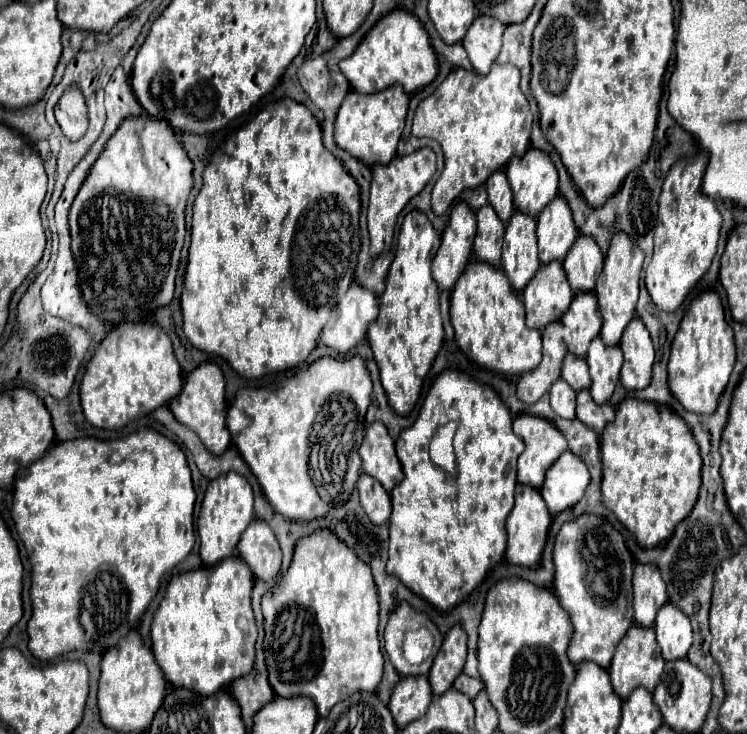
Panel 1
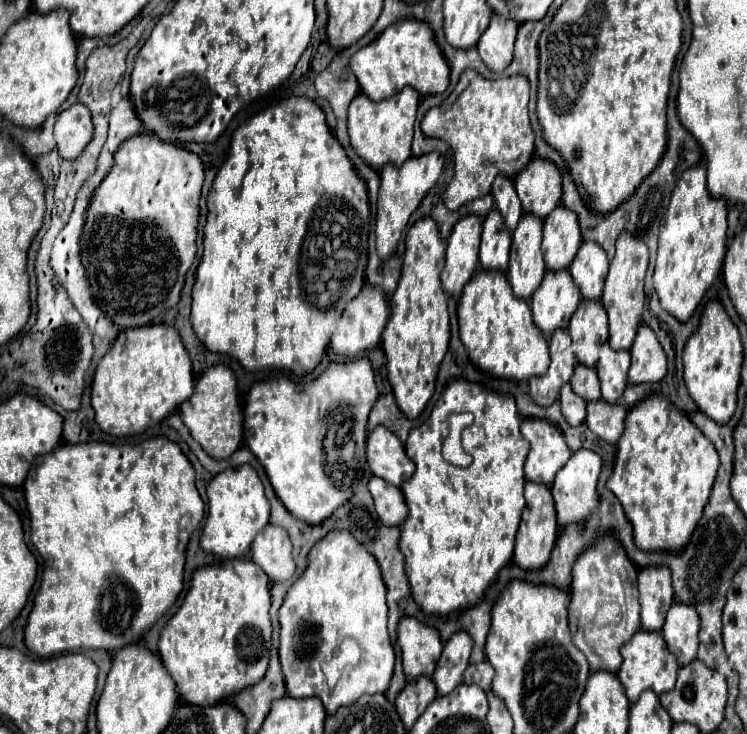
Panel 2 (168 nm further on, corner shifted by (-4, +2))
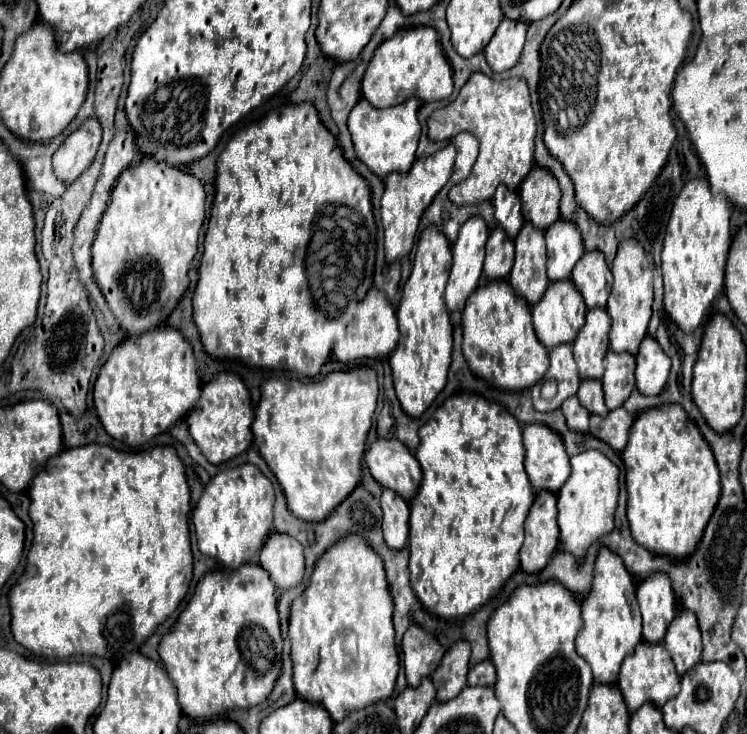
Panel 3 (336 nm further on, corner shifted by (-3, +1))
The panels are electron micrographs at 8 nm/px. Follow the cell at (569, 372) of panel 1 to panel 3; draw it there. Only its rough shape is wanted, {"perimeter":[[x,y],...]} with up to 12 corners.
{"perimeter":[[582,381],[578,399],[590,413],[608,415],[600,381]]}

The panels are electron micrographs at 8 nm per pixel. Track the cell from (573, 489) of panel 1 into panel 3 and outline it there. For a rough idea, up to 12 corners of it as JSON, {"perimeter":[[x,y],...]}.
{"perimeter":[[602,451],[570,459],[558,491],[562,549],[584,559],[614,531],[620,469]]}

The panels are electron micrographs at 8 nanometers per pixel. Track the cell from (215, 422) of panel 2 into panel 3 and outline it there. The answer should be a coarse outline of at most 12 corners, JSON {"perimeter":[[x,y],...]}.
{"perimeter":[[218,373],[186,417],[202,455],[220,465],[252,445],[252,401]]}

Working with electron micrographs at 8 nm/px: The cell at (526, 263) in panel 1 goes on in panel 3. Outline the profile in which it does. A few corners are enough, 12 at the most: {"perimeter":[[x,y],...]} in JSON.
{"perimeter":[[524,223],[508,283],[536,305],[546,277],[544,231]]}

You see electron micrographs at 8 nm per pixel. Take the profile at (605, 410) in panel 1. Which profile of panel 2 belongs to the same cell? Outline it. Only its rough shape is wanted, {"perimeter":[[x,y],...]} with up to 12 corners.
{"perimeter":[[605,400],[587,402],[585,424],[615,444],[627,408]]}

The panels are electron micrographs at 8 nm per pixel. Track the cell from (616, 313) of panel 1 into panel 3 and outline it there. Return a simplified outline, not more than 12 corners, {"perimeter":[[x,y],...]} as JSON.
{"perimeter":[[620,243],[606,305],[610,349],[636,355],[654,301],[640,243]]}

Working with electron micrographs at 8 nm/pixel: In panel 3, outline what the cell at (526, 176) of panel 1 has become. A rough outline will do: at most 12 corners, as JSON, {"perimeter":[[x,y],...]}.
{"perimeter":[[544,167],[520,185],[522,215],[534,227],[560,219],[560,187]]}

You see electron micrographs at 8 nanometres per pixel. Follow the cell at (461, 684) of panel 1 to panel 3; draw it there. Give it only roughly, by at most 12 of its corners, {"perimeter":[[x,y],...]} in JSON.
{"perimeter":[[490,659],[470,667],[468,685],[492,687],[496,669]]}

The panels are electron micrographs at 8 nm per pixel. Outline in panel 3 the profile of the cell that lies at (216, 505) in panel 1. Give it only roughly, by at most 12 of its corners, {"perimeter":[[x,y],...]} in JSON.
{"perimeter":[[252,463],[206,483],[200,551],[236,569],[258,559],[274,487]]}

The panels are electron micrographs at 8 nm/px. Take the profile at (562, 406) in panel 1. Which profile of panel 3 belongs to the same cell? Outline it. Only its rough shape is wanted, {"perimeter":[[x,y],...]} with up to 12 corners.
{"perimeter":[[572,395],[562,403],[566,425],[588,433],[590,413]]}

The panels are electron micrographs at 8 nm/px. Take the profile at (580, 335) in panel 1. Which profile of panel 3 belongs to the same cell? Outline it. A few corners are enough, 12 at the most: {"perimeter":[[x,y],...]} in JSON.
{"perimeter":[[590,309],[572,343],[582,379],[602,379],[610,317]]}

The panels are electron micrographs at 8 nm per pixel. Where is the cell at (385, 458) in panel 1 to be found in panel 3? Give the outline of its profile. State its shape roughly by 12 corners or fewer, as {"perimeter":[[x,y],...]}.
{"perimeter":[[398,439],[364,455],[372,477],[404,499],[420,487],[416,457]]}

